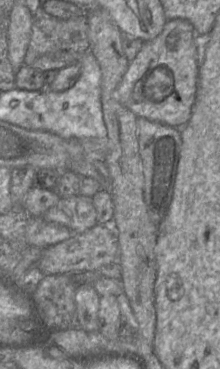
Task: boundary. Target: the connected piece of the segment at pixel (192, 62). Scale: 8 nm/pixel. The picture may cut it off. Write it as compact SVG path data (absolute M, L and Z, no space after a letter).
M181 18L168 20L163 31L143 46L130 62L117 87L118 100L137 117L180 130L192 115L198 86L198 45L193 25Z

